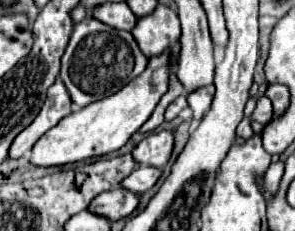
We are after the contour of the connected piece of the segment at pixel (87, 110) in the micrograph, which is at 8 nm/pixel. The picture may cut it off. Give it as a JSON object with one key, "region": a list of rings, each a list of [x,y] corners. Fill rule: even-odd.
{"region":[[[169,51],[163,55],[149,59],[147,71],[127,83],[119,93],[99,99],[71,115],[63,117],[53,129],[49,129],[31,149],[29,163],[35,167],[61,167],[67,163],[85,161],[91,157],[109,155],[121,149],[129,137],[149,119],[155,105],[159,103],[161,95],[167,91],[167,75],[171,73],[169,67]]]}

